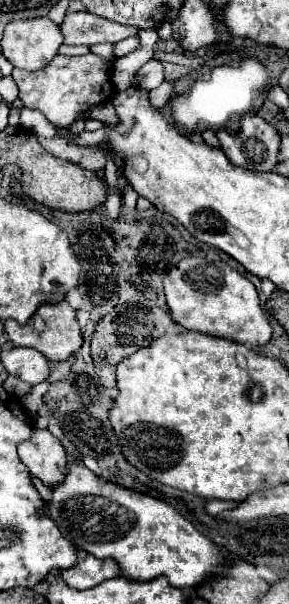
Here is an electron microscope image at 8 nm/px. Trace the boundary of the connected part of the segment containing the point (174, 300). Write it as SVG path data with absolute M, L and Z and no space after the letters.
M183 258L163 278L163 290L173 322L185 330L233 340L239 344L263 346L271 338L271 326L259 306L259 294L251 280L241 276L225 262L207 262L203 258Z

